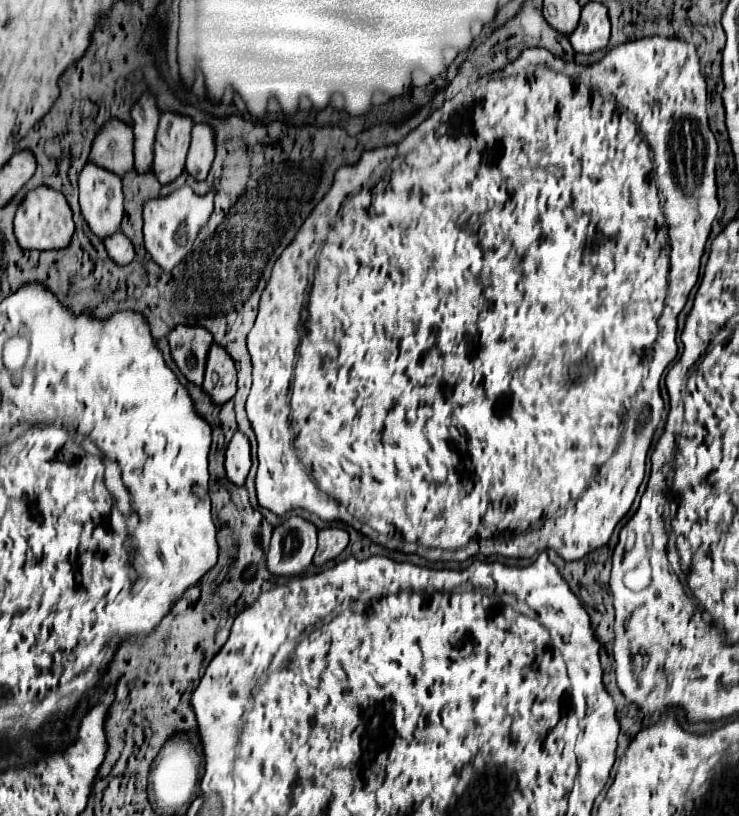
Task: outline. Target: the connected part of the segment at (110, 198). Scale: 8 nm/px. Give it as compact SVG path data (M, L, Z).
M85 165L79 175L79 203L89 229L105 241L115 235L123 219L121 179L95 165Z

